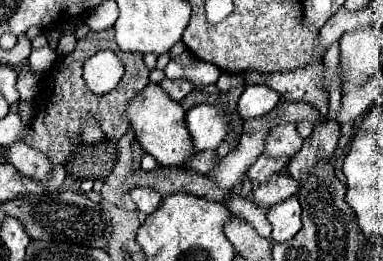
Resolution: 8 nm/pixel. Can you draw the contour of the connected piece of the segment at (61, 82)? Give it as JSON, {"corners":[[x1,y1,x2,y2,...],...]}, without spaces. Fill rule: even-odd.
{"corners":[[109,27,105,31,89,31,83,39,77,41,75,51,65,55,43,79,41,91,37,96,38,112,35,114,32,122,26,126,23,133,23,141,27,145,31,145,33,149,45,153,45,157,55,163,55,165,63,165,67,163,67,159,73,155,73,151,81,145,81,134,83,127,83,115,91,113,97,117,99,125,103,127,103,131,107,133,107,139,121,139,129,127,127,117,123,115,123,107,127,105,129,99,135,97,135,93,139,93,145,85,149,83,149,69,143,63,143,55,139,53,123,53,117,47,115,41,115,29],[103,49,111,49,115,51,117,57,121,57,121,63,125,65,125,75,119,81,119,85,105,93,105,95,95,95,83,81,83,63,85,59,89,59,91,55,95,55,97,51]]}

